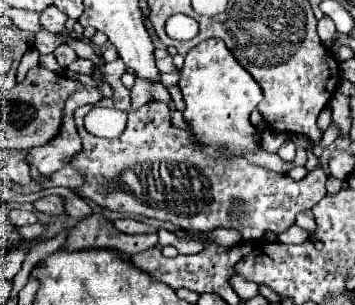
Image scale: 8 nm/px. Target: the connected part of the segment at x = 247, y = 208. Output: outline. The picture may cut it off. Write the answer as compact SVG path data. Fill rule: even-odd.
M120 57L100 67L100 71L102 81L112 85L112 97L102 99L98 107L126 111L128 125L118 139L102 139L90 135L82 123L93 105L76 109L74 121L78 133L82 133L84 149L76 155L72 165L84 177L84 185L76 189L80 197L90 199L110 211L170 221L176 225L176 229L184 231L198 233L224 227L240 231L242 241L258 241L266 231L276 235L284 233L290 225L294 225L300 211L312 209L326 195L326 175L322 167L310 171L302 181L294 181L266 167L252 165L240 157L206 157L200 147L196 149L184 129L170 125L170 109L166 103L152 101L148 107L132 109L130 89L126 89L120 81L120 75L126 71ZM136 165L144 167L144 187L134 191L130 187L120 187L120 175Z

